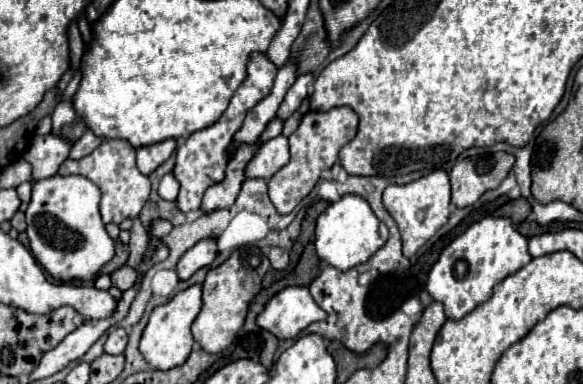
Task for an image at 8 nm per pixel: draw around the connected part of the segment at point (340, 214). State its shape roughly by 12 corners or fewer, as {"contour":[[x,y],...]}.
{"contour":[[346,194],[316,224],[318,258],[342,272],[364,264],[389,230]]}

